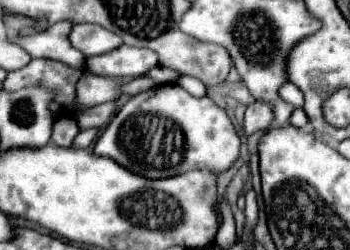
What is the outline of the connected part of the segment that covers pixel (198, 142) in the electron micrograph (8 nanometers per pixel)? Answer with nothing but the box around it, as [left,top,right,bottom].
[93,84,239,178]

